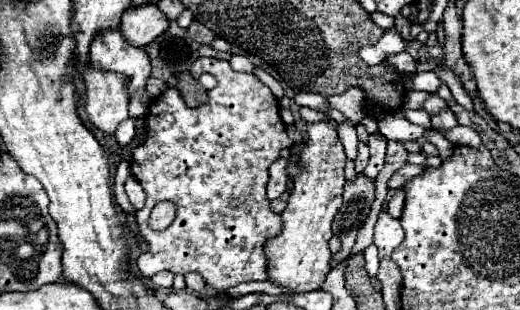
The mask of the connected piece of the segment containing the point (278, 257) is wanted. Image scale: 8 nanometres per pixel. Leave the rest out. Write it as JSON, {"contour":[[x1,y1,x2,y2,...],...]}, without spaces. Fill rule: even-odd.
{"contour":[[331,121,309,123,309,139,301,153,301,173,293,179,293,191,287,207,281,213,283,229,279,235,269,237,263,245,267,257,267,281,289,291,315,291,323,285,331,251,327,241,331,239,331,221,341,207,341,193,345,185,345,151]]}

